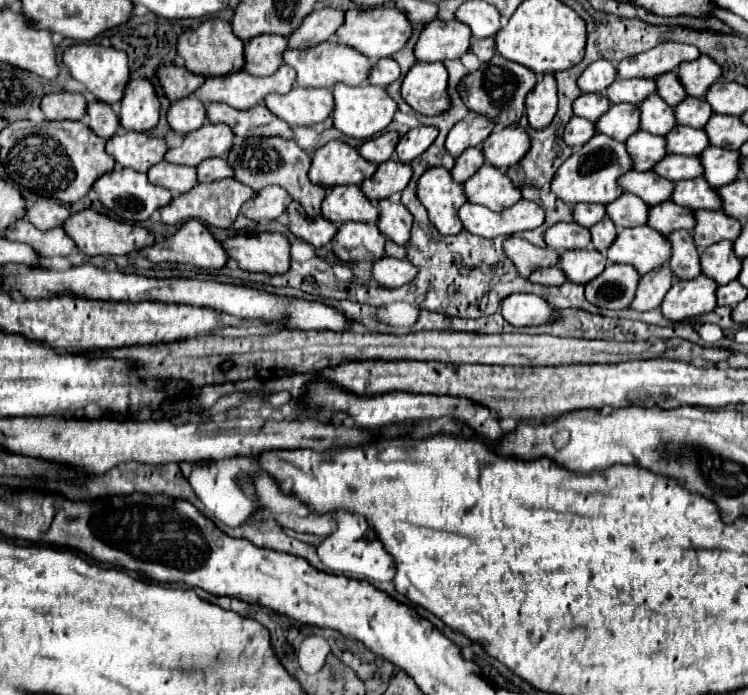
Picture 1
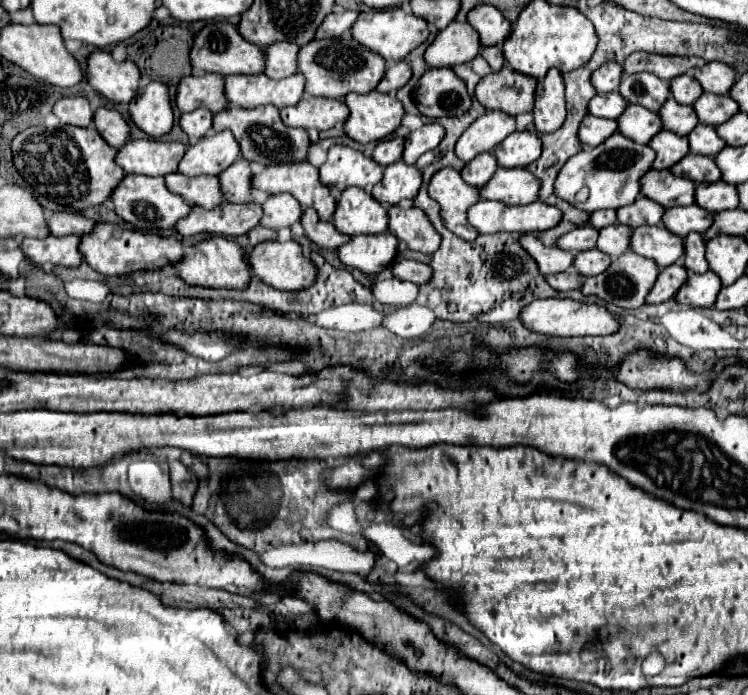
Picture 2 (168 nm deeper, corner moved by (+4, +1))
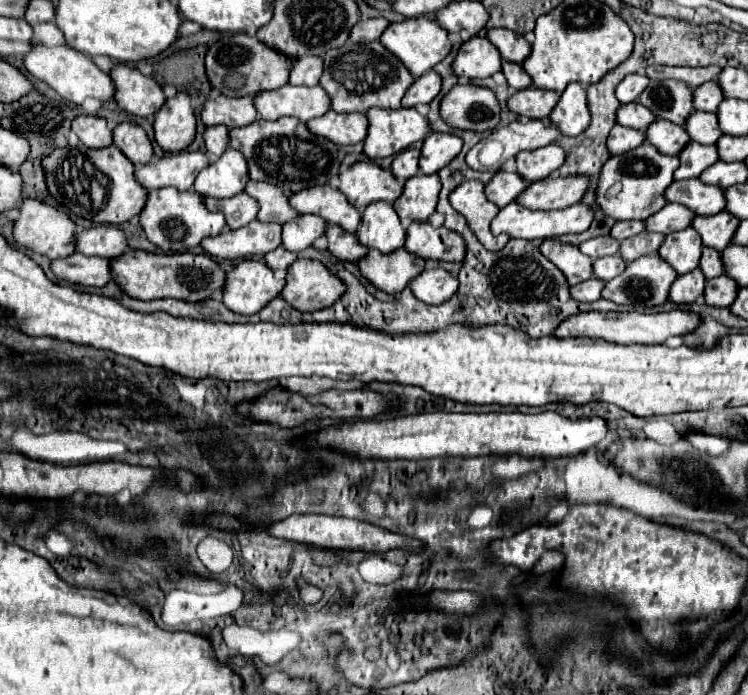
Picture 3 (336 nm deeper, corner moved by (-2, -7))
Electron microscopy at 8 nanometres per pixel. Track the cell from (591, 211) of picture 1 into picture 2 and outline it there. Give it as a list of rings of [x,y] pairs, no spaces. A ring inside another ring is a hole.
[[[600,210],[600,212],[592,212],[590,216],[590,224],[594,228],[606,228],[610,224],[614,224],[618,218],[616,218],[616,210]]]

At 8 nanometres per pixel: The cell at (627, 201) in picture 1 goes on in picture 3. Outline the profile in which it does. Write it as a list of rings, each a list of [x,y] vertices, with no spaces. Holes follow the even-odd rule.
[[[666,204],[662,210],[658,210],[650,220],[644,220],[648,232],[660,232],[660,234],[670,234],[678,232],[690,226],[694,218],[694,212],[684,208],[682,204]]]

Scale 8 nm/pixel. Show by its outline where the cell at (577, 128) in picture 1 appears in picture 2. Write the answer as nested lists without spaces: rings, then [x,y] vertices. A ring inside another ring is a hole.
[[[588,114],[584,118],[584,124],[580,126],[580,140],[584,140],[584,146],[598,146],[604,140],[608,140],[612,134],[618,132],[618,122],[608,118],[596,118]]]

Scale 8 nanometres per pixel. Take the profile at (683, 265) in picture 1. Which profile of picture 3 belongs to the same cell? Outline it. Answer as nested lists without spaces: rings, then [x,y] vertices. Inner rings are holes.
[[[704,246],[702,248],[702,258],[700,258],[700,270],[708,276],[708,280],[716,278],[716,276],[722,276],[724,266],[722,266],[722,260],[720,260],[720,252]]]

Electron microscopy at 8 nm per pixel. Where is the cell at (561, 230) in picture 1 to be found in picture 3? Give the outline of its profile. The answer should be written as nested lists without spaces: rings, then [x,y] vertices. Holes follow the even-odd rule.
[[[598,236],[598,238],[582,242],[578,248],[580,248],[582,254],[590,256],[592,260],[596,260],[596,258],[602,258],[602,256],[616,254],[618,248],[620,248],[620,242],[614,240],[612,236]]]

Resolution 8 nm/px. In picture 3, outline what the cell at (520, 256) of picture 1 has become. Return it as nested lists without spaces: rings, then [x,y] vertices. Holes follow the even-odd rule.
[[[544,240],[540,252],[566,276],[570,286],[580,284],[592,276],[592,258],[584,256],[576,246],[558,240]]]

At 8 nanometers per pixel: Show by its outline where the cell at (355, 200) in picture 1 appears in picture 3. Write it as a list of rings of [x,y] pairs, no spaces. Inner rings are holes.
[[[378,202],[368,204],[366,210],[362,212],[362,222],[356,230],[356,238],[360,244],[368,248],[376,248],[388,254],[404,246],[406,230],[402,228],[400,218],[394,212],[392,204]]]

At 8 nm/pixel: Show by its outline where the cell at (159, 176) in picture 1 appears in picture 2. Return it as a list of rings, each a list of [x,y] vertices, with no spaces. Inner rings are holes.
[[[176,174],[176,176],[164,176],[164,180],[168,184],[168,190],[184,196],[184,200],[188,200],[190,204],[214,210],[226,202],[220,190],[220,180],[214,176],[188,178],[184,174]]]

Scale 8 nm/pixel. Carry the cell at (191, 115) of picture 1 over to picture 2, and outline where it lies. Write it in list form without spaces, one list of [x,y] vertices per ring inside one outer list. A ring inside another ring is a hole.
[[[198,108],[196,112],[182,114],[180,126],[182,126],[182,130],[190,136],[192,142],[198,142],[198,140],[202,140],[202,138],[210,132],[210,128],[212,128],[212,112],[208,112],[206,108]]]

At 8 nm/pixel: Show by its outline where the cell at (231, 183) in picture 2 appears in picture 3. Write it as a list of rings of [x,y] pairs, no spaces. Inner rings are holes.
[[[248,180],[244,190],[246,190],[246,194],[250,194],[260,204],[260,210],[258,210],[258,220],[260,222],[284,224],[284,222],[298,216],[298,212],[294,208],[290,208],[288,198],[274,184]]]

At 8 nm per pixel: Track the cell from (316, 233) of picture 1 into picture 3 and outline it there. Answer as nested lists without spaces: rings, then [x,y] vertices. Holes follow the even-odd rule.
[[[328,224],[326,238],[328,238],[328,252],[332,256],[336,256],[338,260],[358,262],[368,252],[368,248],[364,248],[362,244],[358,244],[358,240],[356,240],[354,234],[350,234],[350,232],[334,226],[334,224]]]

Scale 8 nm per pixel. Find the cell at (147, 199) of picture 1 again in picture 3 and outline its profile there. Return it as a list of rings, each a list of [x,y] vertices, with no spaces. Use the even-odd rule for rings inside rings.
[[[174,188],[148,190],[146,208],[142,208],[138,218],[148,240],[164,252],[184,252],[188,248],[198,246],[204,236],[220,234],[226,228],[224,216],[220,212],[206,210],[204,198],[198,196],[198,192],[178,192]]]

